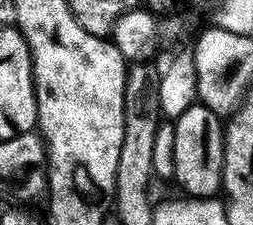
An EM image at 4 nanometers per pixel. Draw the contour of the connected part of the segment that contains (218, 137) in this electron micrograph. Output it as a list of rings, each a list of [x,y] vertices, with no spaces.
[[[194,103],[176,118],[173,139],[174,180],[183,184],[187,197],[215,197],[223,188],[224,122],[202,103]]]

